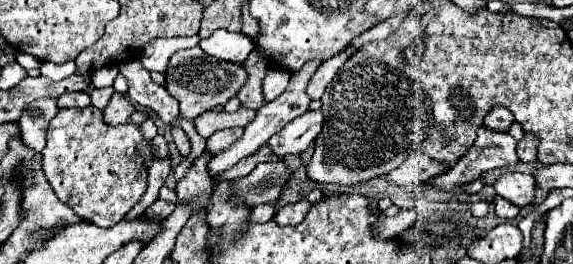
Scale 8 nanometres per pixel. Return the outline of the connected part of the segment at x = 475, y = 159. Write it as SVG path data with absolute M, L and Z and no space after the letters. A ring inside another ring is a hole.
M481 127L467 155L463 155L463 159L459 159L453 165L453 169L447 171L447 175L439 175L439 179L433 179L433 185L453 191L463 183L475 181L485 171L505 167L505 165L511 167L519 163L515 147L517 141L509 133L499 133Z

